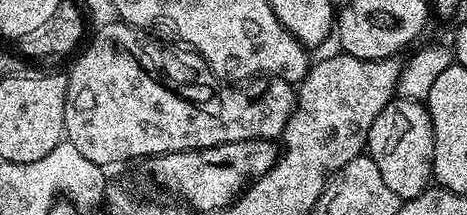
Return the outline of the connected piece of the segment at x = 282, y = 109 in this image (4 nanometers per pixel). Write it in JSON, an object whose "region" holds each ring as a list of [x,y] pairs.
{"region":[[[112,19],[109,25],[104,25],[96,34],[83,46],[84,54],[72,65],[72,73],[67,74],[68,90],[66,91],[66,107],[64,108],[64,132],[66,140],[74,143],[90,163],[98,163],[105,167],[116,165],[119,161],[132,161],[135,157],[151,159],[160,156],[161,153],[181,153],[191,149],[205,149],[222,143],[238,143],[250,139],[266,139],[276,141],[283,138],[290,115],[296,110],[296,89],[293,82],[284,81],[281,77],[257,77],[247,86],[237,87],[232,83],[225,83],[212,73],[212,68],[200,58],[198,53],[192,52],[187,47],[177,47],[159,36],[143,29],[136,29],[132,25],[126,25],[119,19]]]}

